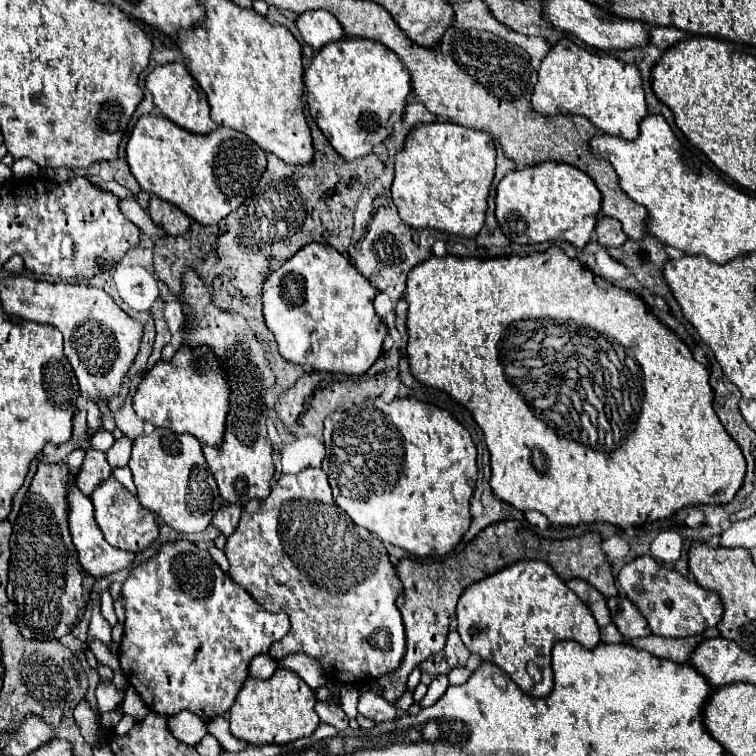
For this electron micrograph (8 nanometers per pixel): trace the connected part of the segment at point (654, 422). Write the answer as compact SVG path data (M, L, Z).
M558 245L546 249L544 253L532 253L532 255L526 255L526 257L494 257L494 259L476 259L476 257L436 257L432 255L428 261L424 261L422 265L416 265L416 269L412 269L412 273L408 275L408 287L406 287L406 299L410 303L410 309L408 309L408 333L410 333L410 341L408 341L408 359L410 359L410 371L412 375L424 383L424 385L430 385L430 387L436 387L436 389L442 389L446 391L452 399L456 399L458 403L466 403L466 407L470 409L470 413L474 415L474 421L480 425L480 429L484 431L484 437L486 437L486 445L488 445L488 451L490 451L490 467L492 467L492 479L490 479L490 487L494 491L494 495L500 499L500 501L506 501L510 505L514 505L516 509L520 511L540 511L542 515L548 517L550 523L556 523L556 525L580 525L580 523L610 523L610 525L616 525L620 529L626 529L626 527L642 527L646 523L652 523L658 521L658 519L668 519L672 517L678 509L682 507L688 507L688 505L704 505L704 503L730 503L734 499L734 495L740 491L740 487L744 485L744 475L746 475L746 461L744 461L744 455L742 455L742 449L740 445L728 437L728 431L724 429L724 425L720 423L714 407L712 407L712 401L714 401L714 391L710 387L709 370L698 363L694 357L692 357L692 351L684 345L682 339L678 339L666 325L662 325L648 309L648 305L632 291L626 291L626 289L620 289L612 283L600 283L598 277L588 269L584 267L580 261L576 259L570 259Z

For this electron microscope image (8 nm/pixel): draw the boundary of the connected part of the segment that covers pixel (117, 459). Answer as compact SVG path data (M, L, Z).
M120 437L114 441L114 445L108 449L106 457L108 457L108 463L110 467L126 467L128 465L128 459L130 459L130 451L132 451L132 439L130 437Z

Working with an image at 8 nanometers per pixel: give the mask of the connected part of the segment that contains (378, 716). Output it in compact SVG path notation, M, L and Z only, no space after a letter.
M362 683L360 685L360 701L358 701L358 713L376 721L376 723L382 723L382 721L392 721L398 717L398 711L392 709L392 705L388 705L382 697L378 697L370 683Z

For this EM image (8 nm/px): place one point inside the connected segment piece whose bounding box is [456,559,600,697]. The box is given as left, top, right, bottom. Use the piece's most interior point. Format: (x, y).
(513, 618)

